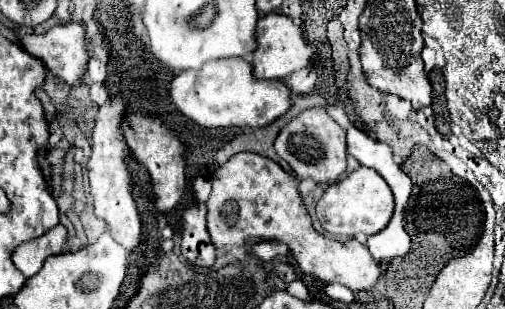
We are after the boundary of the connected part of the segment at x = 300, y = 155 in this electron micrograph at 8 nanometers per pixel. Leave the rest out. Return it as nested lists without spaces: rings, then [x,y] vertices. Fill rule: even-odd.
[[[309,108],[297,114],[275,138],[275,152],[293,168],[299,178],[311,178],[319,184],[333,184],[347,168],[345,130],[325,112],[325,108]],[[337,146],[337,148],[321,148]]]

